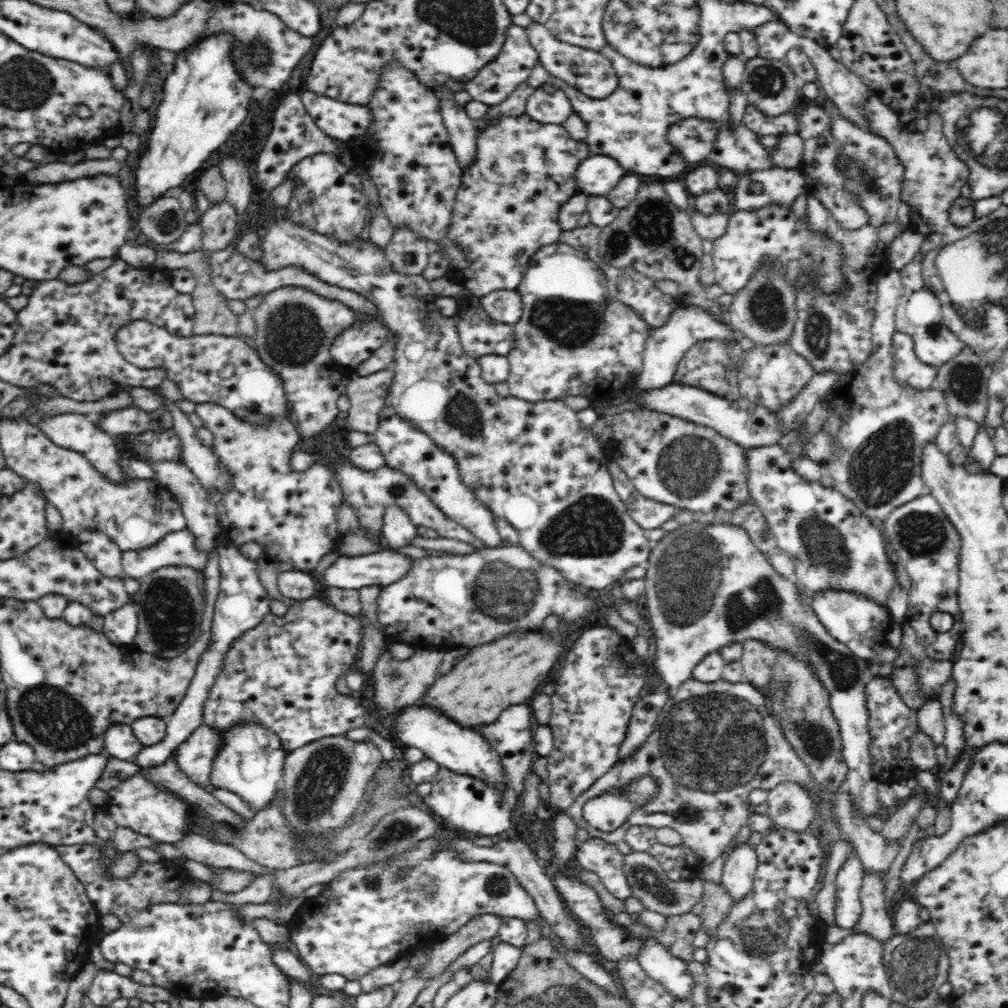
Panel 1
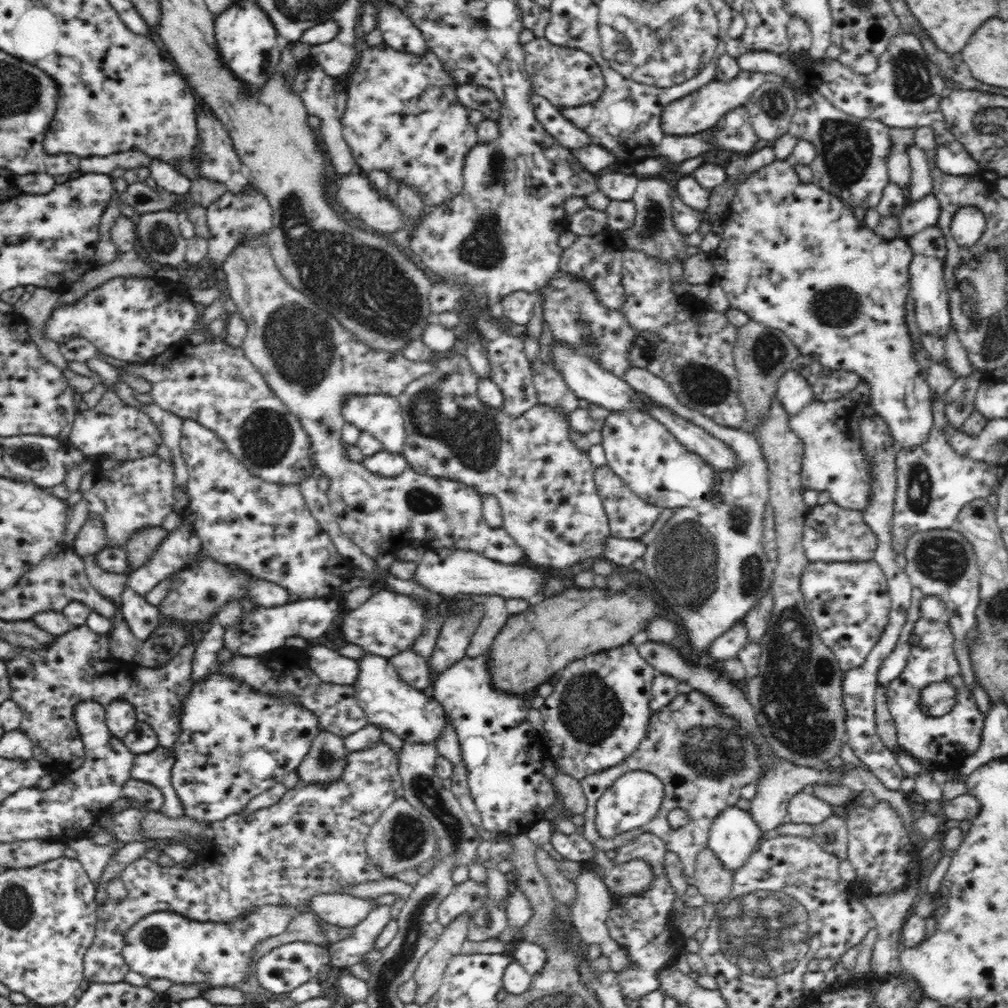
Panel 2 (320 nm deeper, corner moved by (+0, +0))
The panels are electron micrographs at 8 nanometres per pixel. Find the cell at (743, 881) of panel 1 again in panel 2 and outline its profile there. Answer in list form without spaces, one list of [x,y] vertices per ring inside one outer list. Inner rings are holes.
[[[736,805],[726,807],[713,818],[709,828],[709,847],[724,867],[737,871],[758,848],[763,833],[749,811]]]

